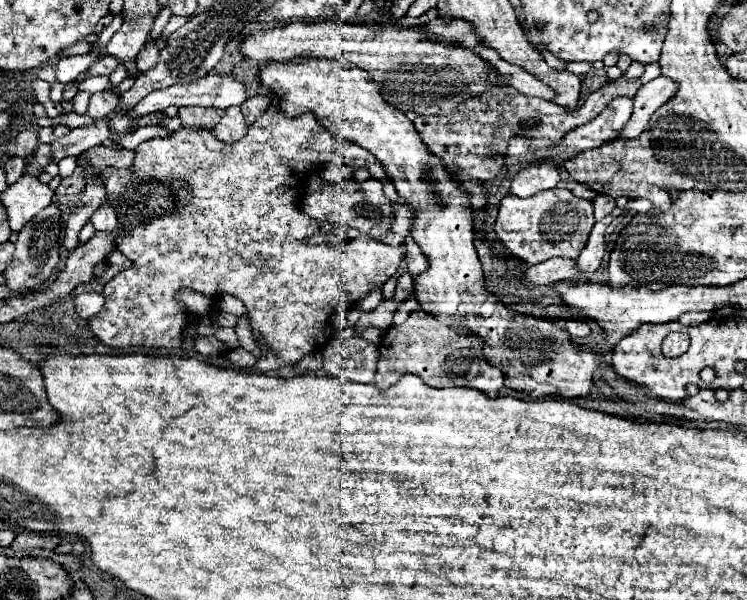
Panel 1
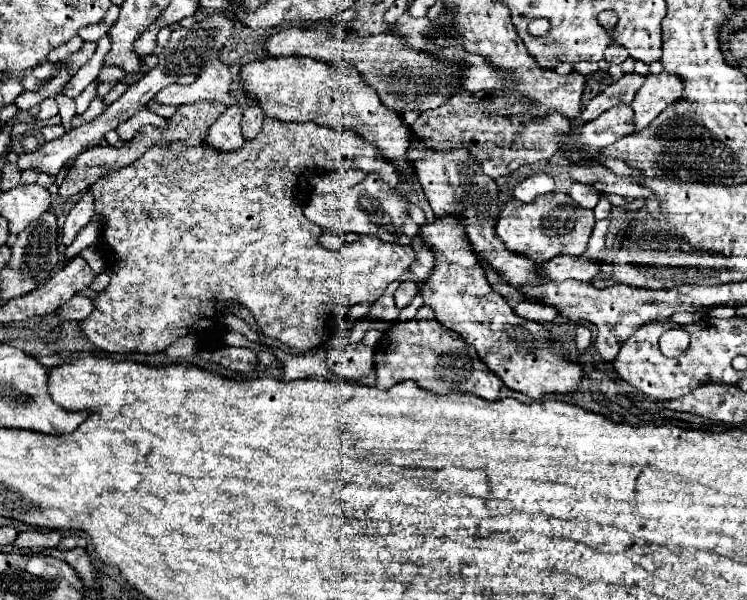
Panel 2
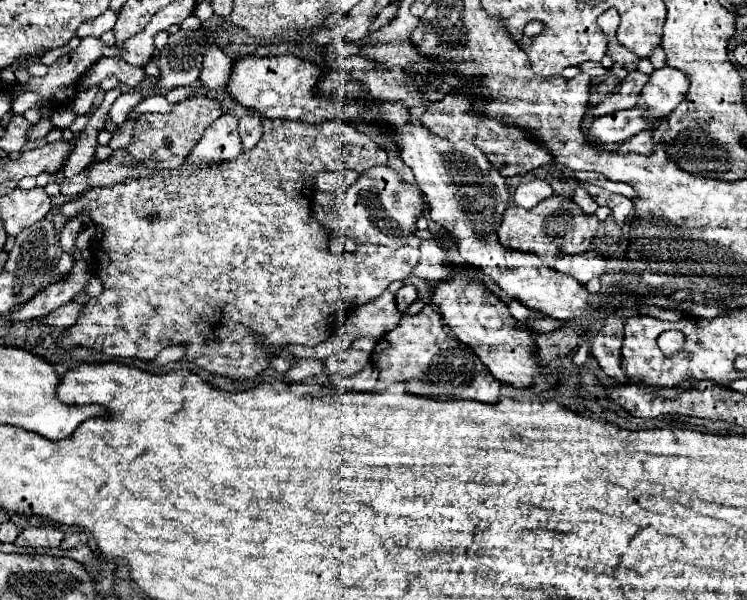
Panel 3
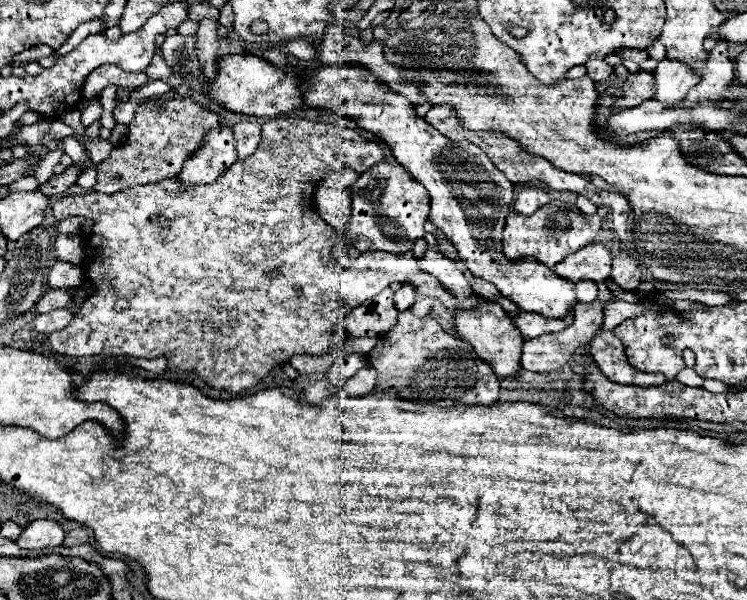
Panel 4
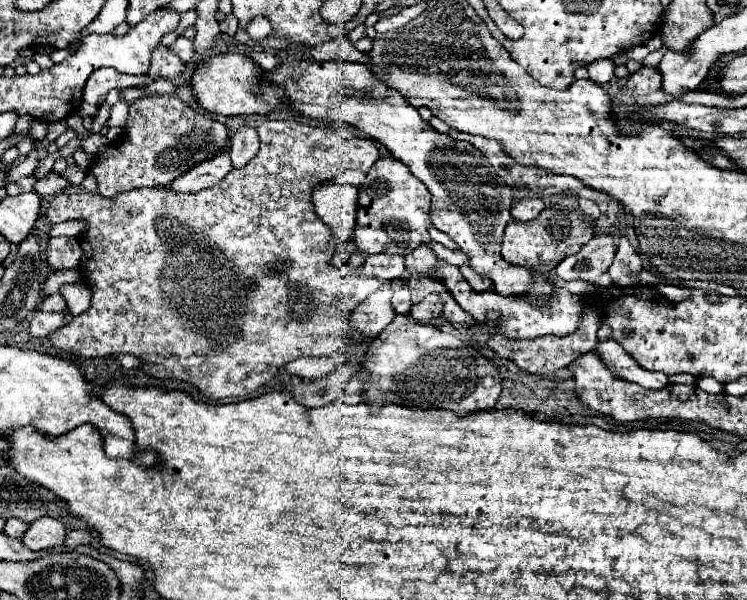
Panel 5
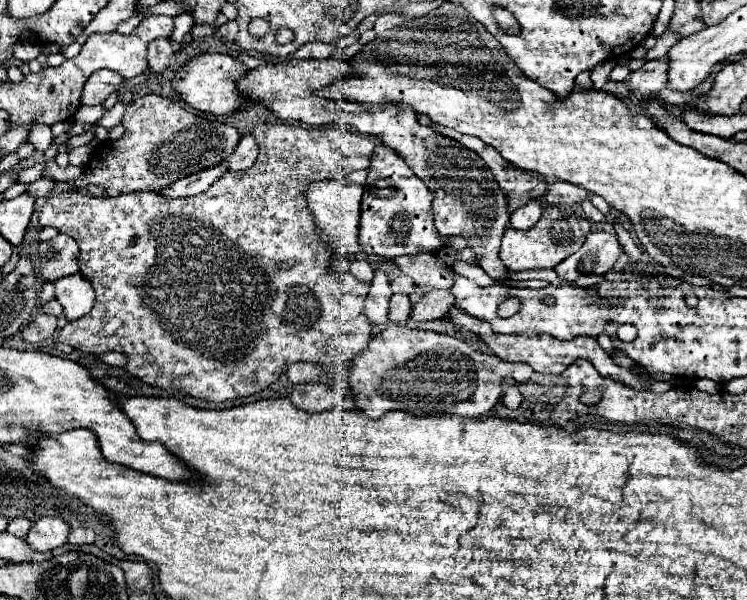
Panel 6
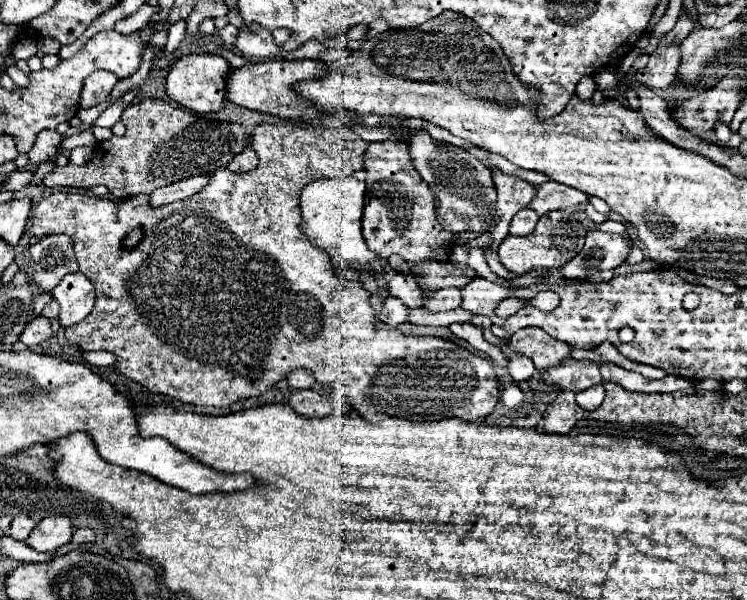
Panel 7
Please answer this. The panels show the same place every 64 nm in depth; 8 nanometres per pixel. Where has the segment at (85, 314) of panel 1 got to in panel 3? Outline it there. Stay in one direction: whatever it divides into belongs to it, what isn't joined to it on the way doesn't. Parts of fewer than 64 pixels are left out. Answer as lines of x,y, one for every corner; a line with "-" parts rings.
76,302
64,304
62,308
56,308
56,310
52,310
48,316
40,318
40,324
44,324
44,326
54,326
54,328
70,328
70,326
76,322
80,310
82,310
82,306
76,304

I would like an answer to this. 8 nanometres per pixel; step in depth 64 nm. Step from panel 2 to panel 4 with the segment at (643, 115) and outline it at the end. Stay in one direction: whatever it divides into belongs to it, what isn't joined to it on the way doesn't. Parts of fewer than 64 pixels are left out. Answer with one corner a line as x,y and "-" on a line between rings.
662,60
656,66
654,76
656,76
654,100
664,102
664,104
682,102
688,90
700,82
700,76
692,68
680,62
672,62
672,60

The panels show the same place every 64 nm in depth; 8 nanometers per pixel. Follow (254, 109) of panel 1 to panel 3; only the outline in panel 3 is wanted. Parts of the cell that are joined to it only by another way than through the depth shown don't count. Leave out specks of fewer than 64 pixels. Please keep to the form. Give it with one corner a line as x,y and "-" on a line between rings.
246,114
244,118
240,118
238,132
240,132
240,140
242,140
242,152
252,150
258,144
258,140
262,138
262,120
260,120
260,116

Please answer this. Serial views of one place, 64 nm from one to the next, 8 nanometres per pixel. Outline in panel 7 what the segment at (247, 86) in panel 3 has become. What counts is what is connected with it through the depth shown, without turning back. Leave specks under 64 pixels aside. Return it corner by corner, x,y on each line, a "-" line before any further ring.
186,54
178,58
166,76
166,94
180,106
194,112
218,112
224,104
224,78
228,76
230,64
214,54

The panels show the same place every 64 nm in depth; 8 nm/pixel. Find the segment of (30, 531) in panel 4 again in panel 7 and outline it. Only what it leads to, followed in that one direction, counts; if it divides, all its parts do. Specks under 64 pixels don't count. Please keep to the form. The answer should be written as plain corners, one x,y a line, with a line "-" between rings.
48,516
28,536
26,544
38,552
54,552
72,538
72,520
68,516

